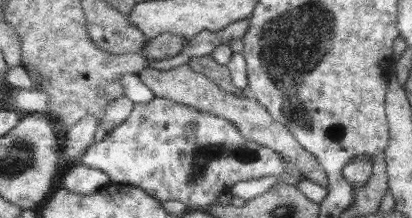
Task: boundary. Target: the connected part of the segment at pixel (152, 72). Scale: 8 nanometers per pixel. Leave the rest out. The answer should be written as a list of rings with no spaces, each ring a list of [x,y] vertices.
[[[187,64],[166,70],[147,67],[142,69],[138,73],[138,76],[155,96],[171,99],[175,103],[182,103],[187,107],[193,107],[195,111],[217,115],[217,117],[233,123],[233,125],[237,127],[237,131],[240,131],[245,139],[277,151],[285,160],[295,164],[309,181],[313,181],[313,183],[317,183],[317,185],[321,185],[321,187],[328,187],[327,174],[321,162],[319,162],[310,151],[301,147],[301,144],[297,143],[297,140],[293,137],[289,128],[275,121],[275,119],[269,115],[267,109],[254,97],[225,91],[219,84],[215,83],[215,80],[203,75],[203,73],[195,72],[195,70]]]

